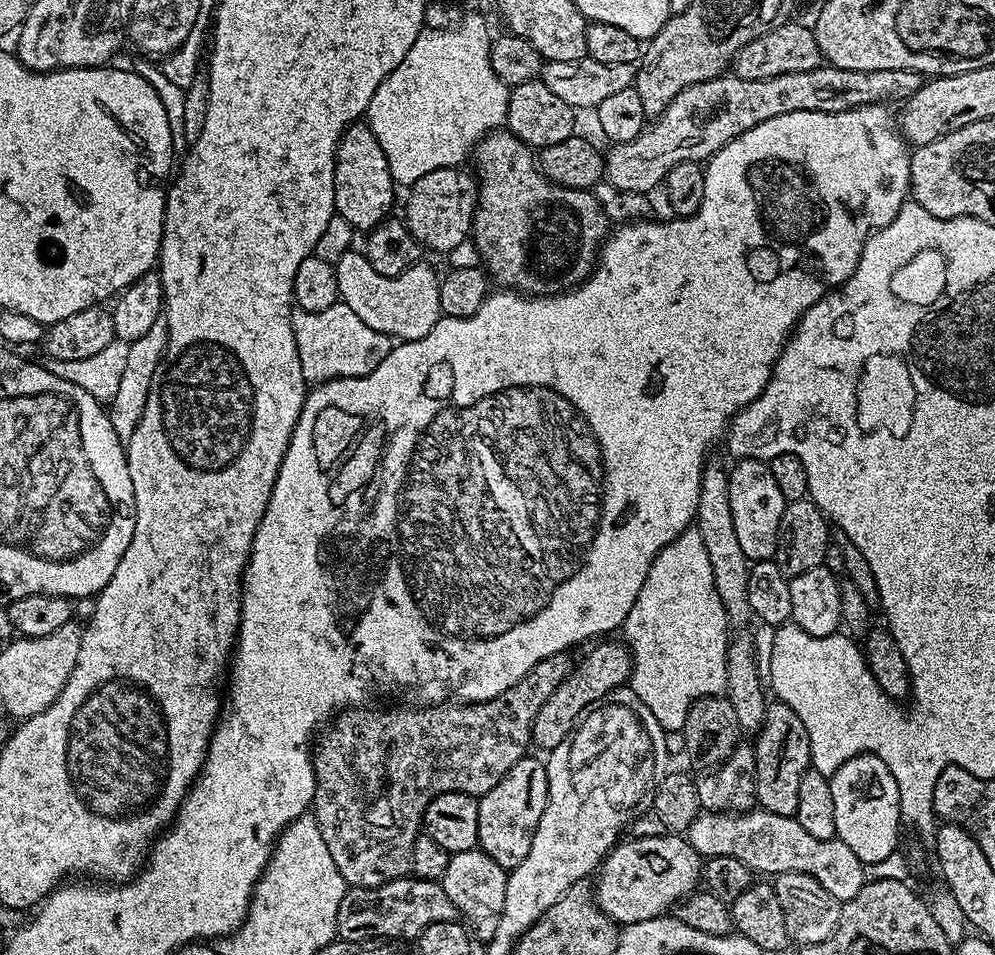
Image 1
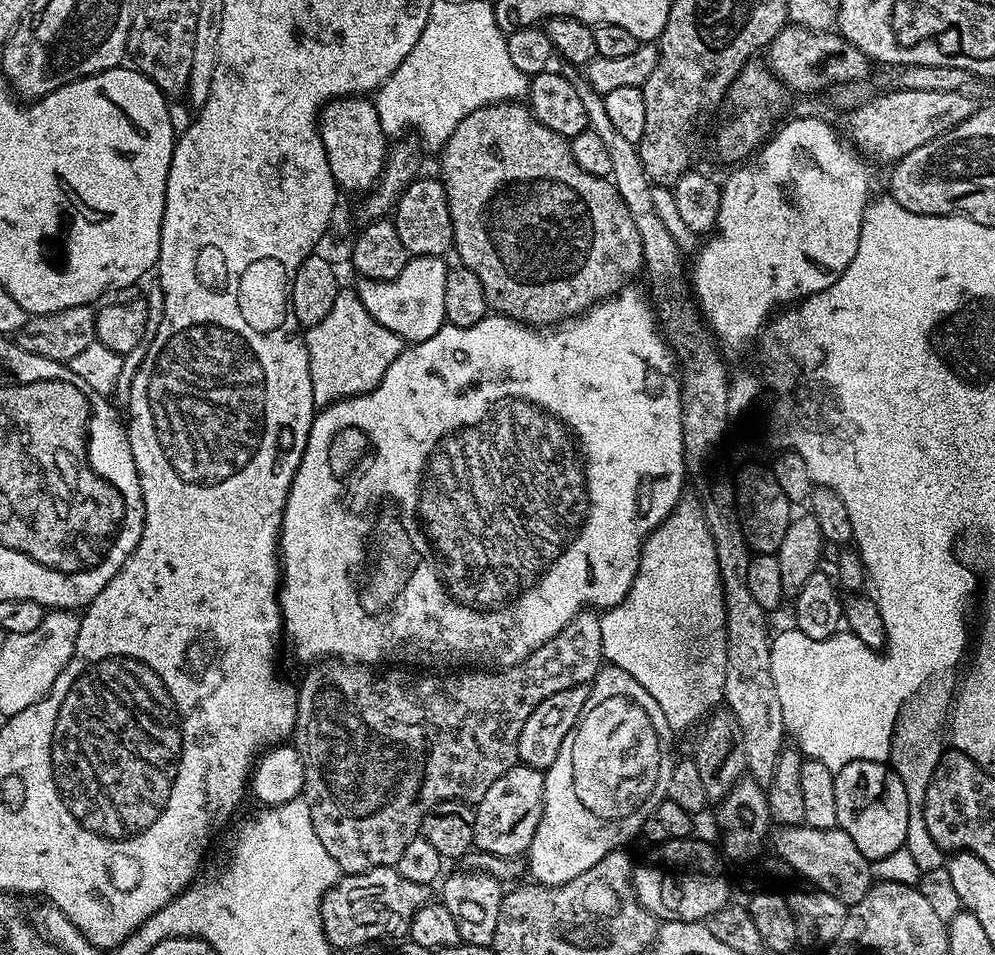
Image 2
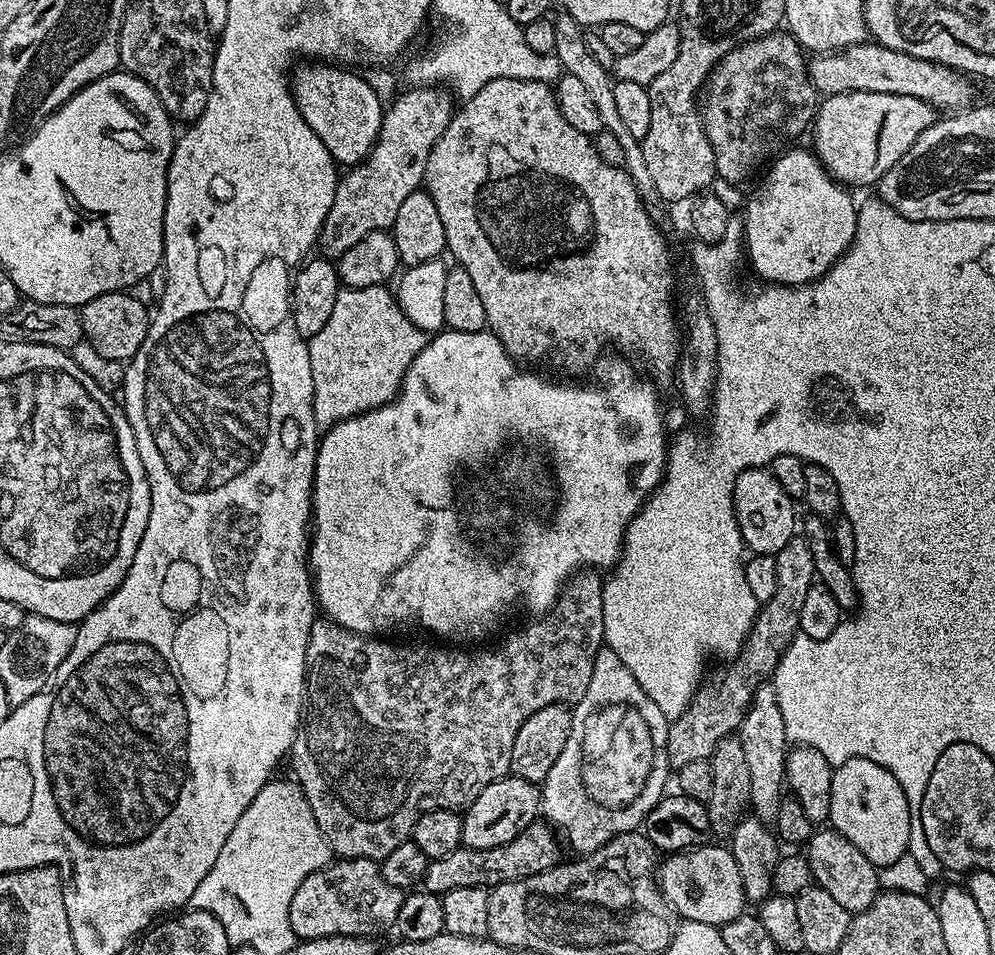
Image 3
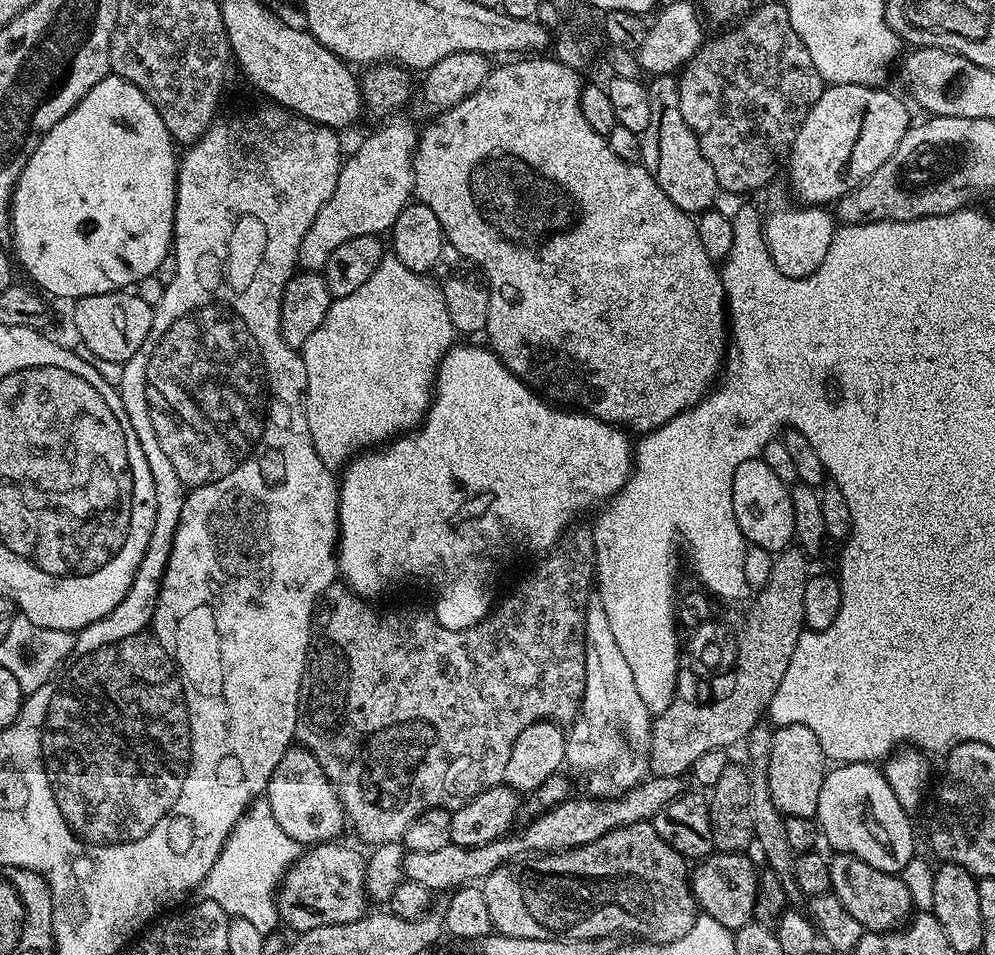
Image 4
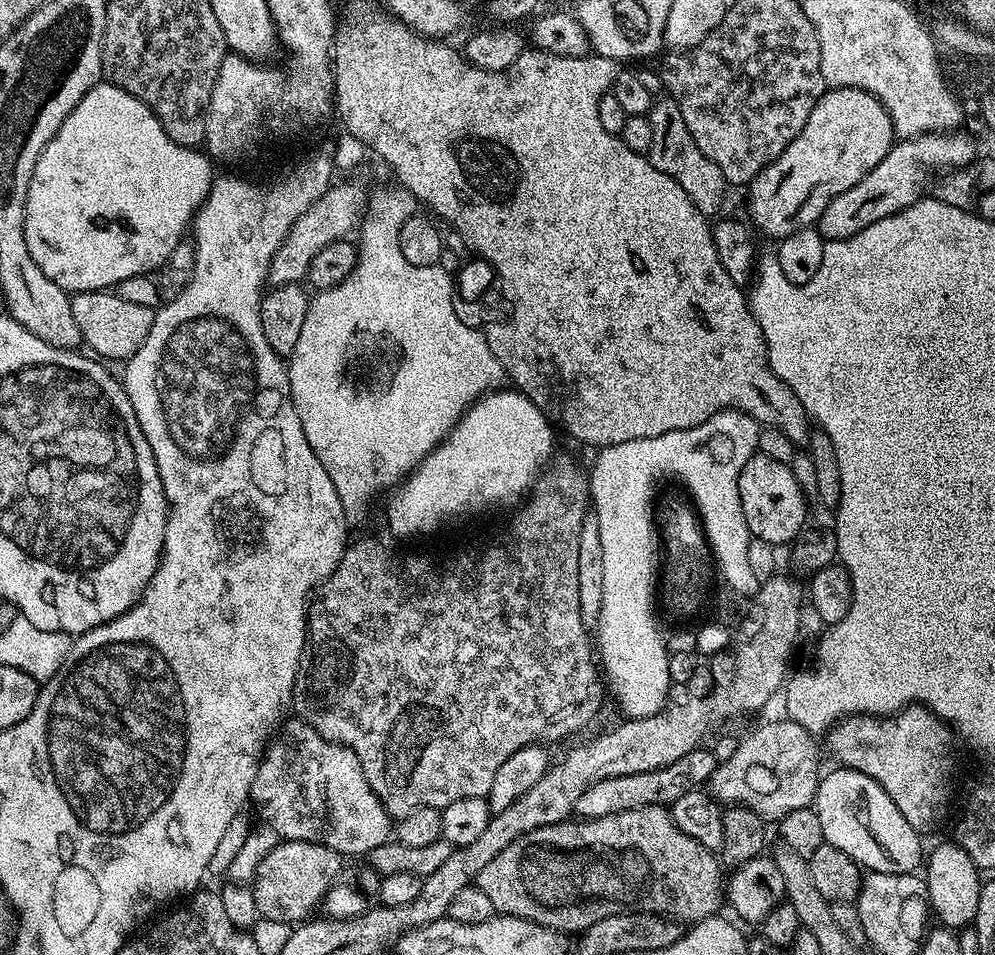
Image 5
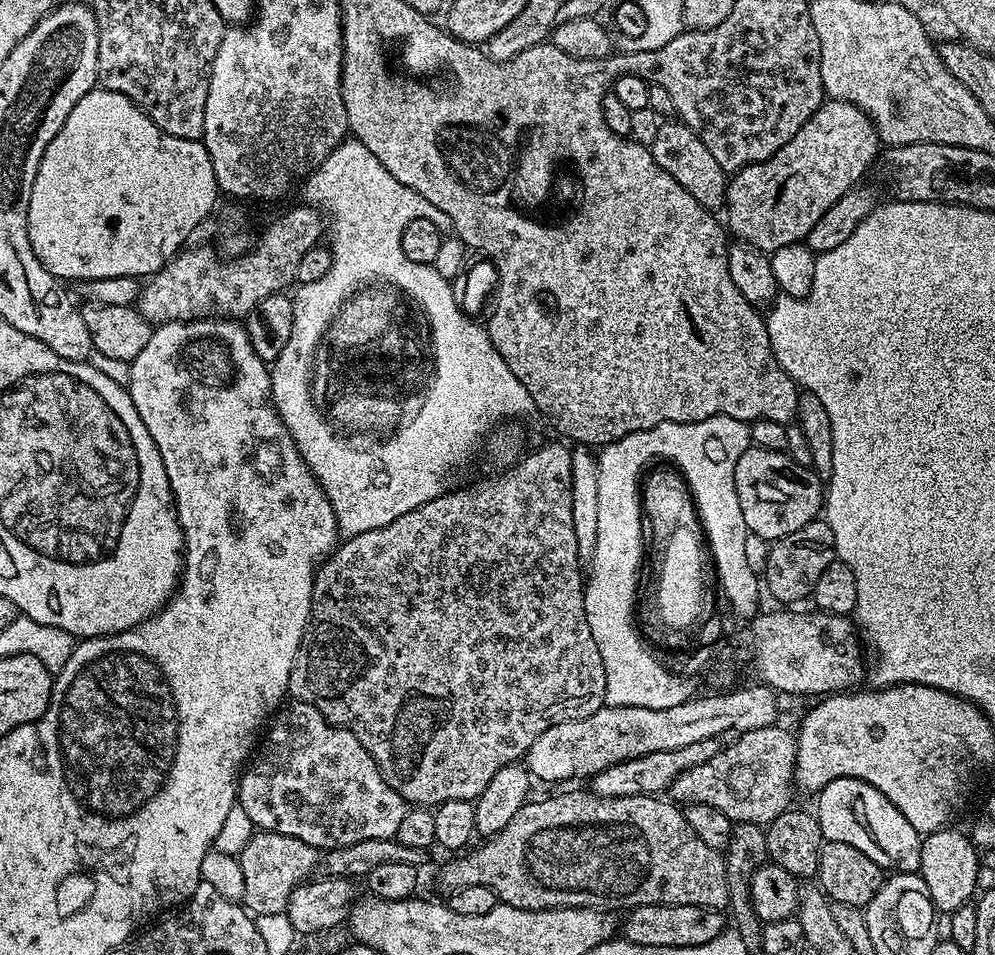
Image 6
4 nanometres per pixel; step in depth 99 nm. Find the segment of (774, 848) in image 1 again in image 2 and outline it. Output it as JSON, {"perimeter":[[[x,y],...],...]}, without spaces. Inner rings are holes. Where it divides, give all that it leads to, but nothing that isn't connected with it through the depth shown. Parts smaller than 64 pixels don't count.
{"perimeter":[[[780,826],[775,829],[770,844],[776,847],[775,855],[787,862],[789,869],[800,876],[805,876],[807,883],[813,888],[826,890],[826,894],[834,894],[846,905],[854,905],[865,896],[872,887],[869,860],[854,846],[850,834],[840,827],[818,830],[807,826]]]}

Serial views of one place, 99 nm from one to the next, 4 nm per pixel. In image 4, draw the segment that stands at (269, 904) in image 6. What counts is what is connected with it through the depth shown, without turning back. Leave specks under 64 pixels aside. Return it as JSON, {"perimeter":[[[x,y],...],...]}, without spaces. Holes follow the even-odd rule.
{"perimeter":[[[321,842],[309,847],[281,880],[276,893],[276,908],[283,927],[293,928],[293,933],[354,922],[369,911],[370,901],[364,890],[365,853],[355,852],[340,843],[344,842]]]}

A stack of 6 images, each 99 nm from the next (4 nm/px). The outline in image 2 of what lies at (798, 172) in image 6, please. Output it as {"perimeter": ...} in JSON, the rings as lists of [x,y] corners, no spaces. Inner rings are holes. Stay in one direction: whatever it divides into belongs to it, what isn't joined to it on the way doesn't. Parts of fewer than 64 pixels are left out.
{"perimeter":[[[888,90],[885,93],[885,96],[873,95],[847,113],[846,136],[865,157],[877,156],[889,162],[900,160],[910,154],[910,150],[918,150],[918,146],[926,146],[926,142],[966,122],[978,107],[977,101],[972,101],[973,97],[967,92]]]}

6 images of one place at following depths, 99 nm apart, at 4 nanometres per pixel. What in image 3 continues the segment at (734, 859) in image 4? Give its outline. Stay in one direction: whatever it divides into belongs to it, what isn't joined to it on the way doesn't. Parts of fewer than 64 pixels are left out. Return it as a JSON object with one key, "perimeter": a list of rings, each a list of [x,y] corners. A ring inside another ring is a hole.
{"perimeter":[[[715,842],[689,848],[687,852],[674,852],[659,865],[658,883],[672,911],[685,921],[722,926],[745,915],[746,901],[742,874],[738,874],[738,862],[734,862],[731,847]]]}

